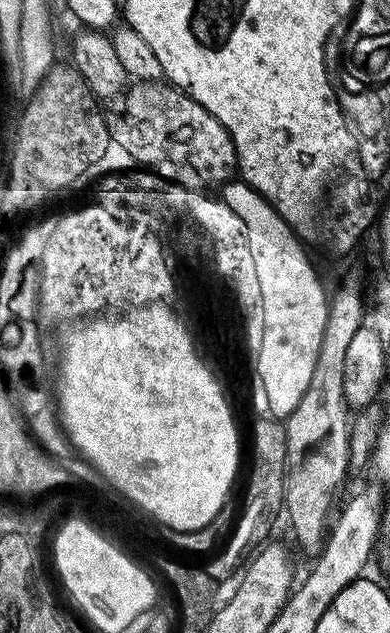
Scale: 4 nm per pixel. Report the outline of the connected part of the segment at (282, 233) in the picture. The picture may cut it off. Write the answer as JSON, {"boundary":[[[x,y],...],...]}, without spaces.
{"boundary":[[[241,180],[227,181],[221,189],[221,200],[244,220],[251,236],[265,313],[264,340],[256,361],[256,374],[264,382],[273,417],[284,420],[300,404],[300,396],[304,396],[308,380],[312,380],[312,368],[316,368],[316,356],[324,336],[328,294],[322,291],[322,282],[309,256],[302,251],[304,246],[298,235],[262,195]]]}

